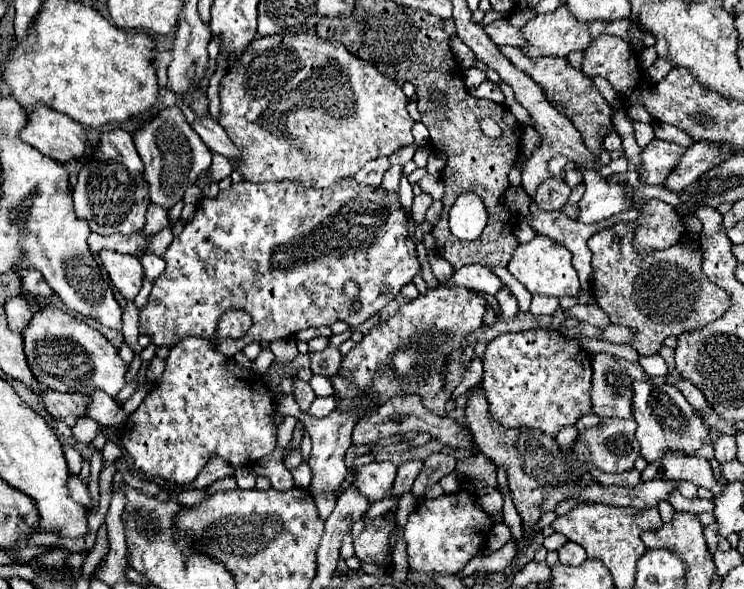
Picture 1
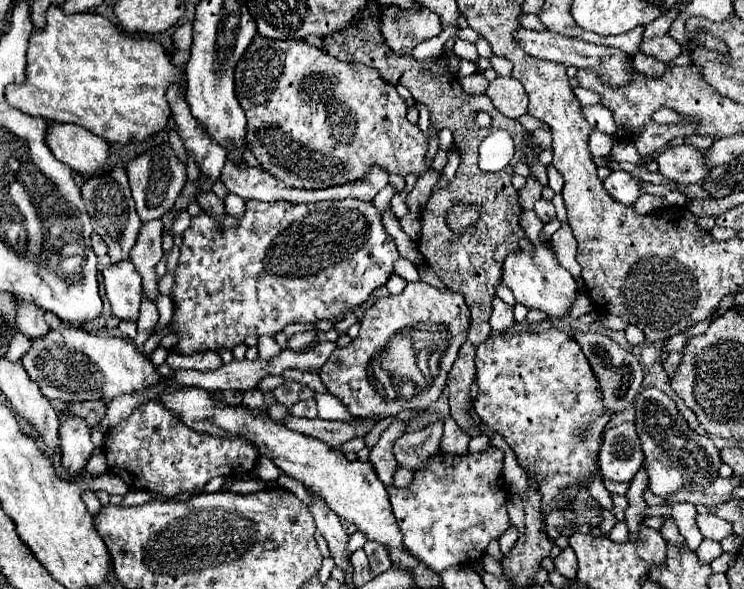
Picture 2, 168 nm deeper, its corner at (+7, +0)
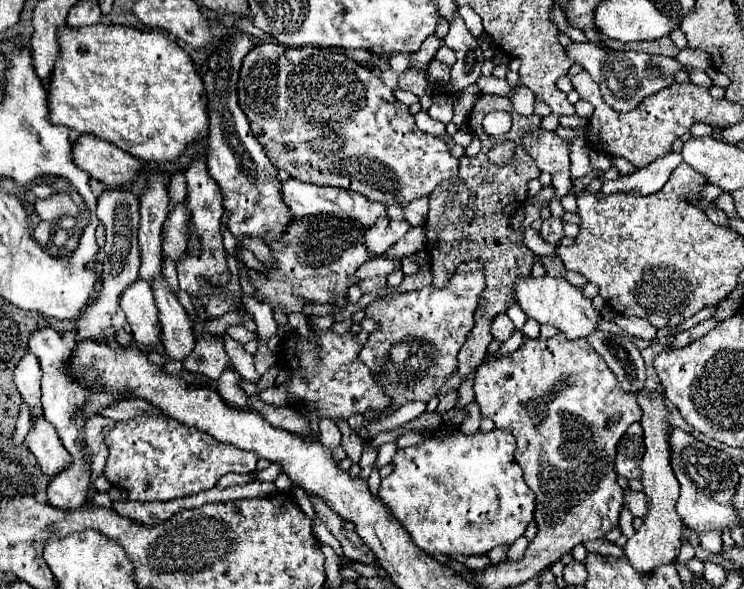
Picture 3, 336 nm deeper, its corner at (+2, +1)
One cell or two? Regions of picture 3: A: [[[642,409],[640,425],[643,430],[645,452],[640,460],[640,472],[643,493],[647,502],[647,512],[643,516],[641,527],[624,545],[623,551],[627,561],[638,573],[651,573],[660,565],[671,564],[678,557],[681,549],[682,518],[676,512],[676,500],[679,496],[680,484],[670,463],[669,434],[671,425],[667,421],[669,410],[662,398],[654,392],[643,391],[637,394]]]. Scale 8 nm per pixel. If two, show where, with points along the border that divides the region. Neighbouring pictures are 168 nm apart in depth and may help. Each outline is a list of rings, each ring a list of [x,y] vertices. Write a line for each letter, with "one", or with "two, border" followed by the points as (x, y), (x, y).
A: one

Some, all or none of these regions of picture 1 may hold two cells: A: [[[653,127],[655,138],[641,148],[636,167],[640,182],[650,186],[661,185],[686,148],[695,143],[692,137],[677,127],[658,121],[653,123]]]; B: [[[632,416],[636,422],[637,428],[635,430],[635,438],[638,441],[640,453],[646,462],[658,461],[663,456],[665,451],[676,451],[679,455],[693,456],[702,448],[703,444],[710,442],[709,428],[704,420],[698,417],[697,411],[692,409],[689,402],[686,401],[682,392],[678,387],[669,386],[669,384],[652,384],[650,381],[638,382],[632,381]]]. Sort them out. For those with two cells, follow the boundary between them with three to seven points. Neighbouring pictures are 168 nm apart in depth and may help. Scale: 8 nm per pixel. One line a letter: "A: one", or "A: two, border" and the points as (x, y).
A: two, border (655, 137), (681, 144), (685, 148)
B: one

